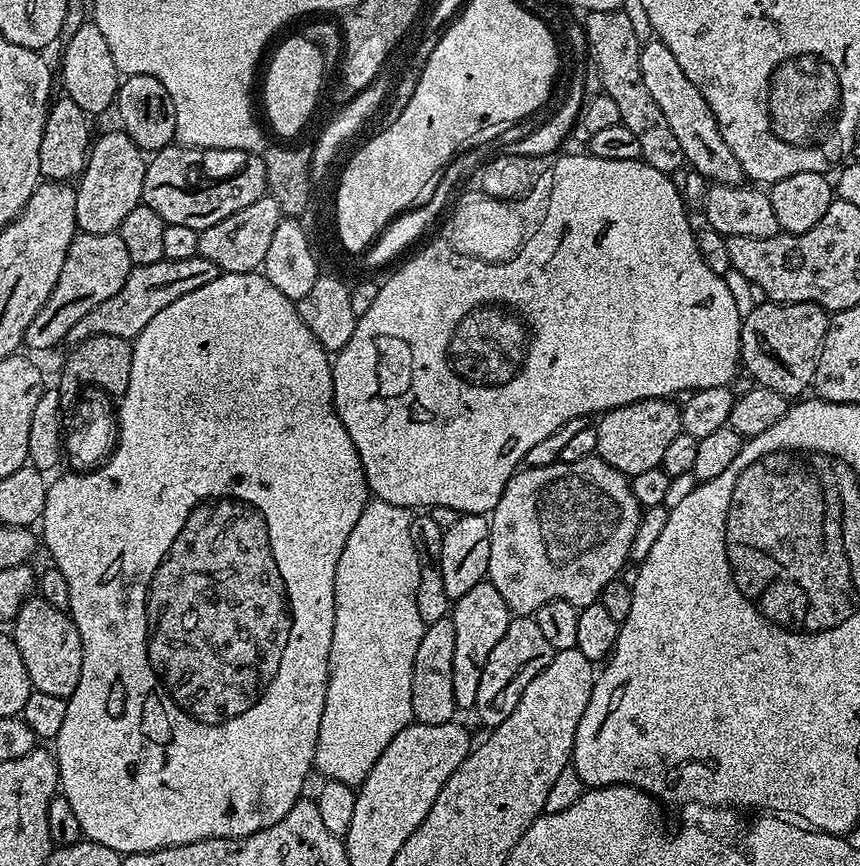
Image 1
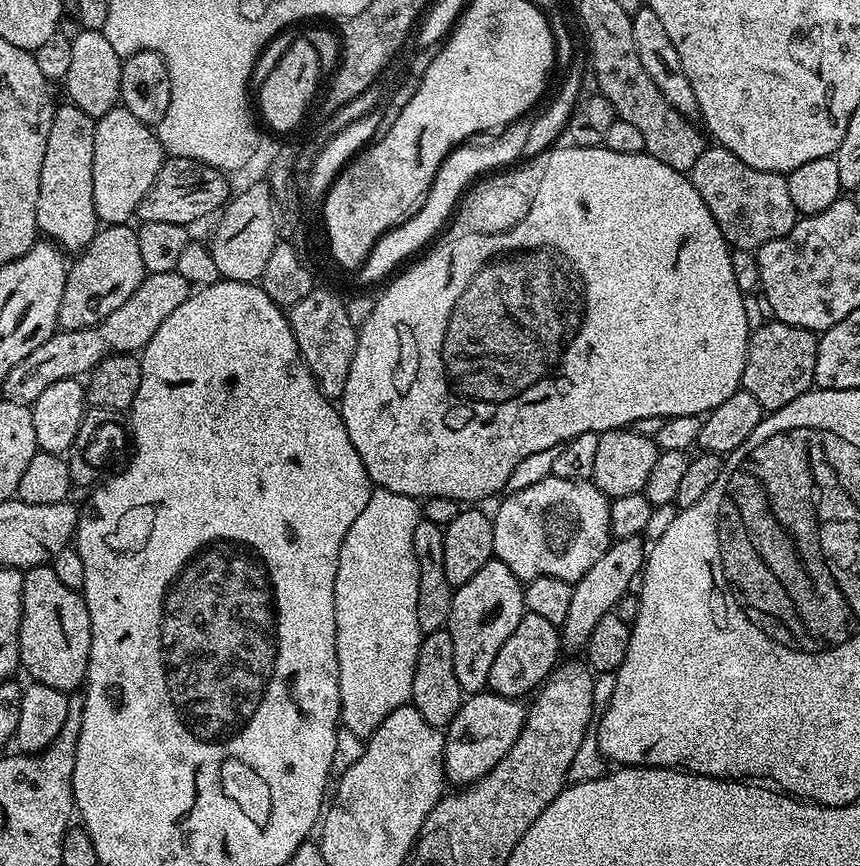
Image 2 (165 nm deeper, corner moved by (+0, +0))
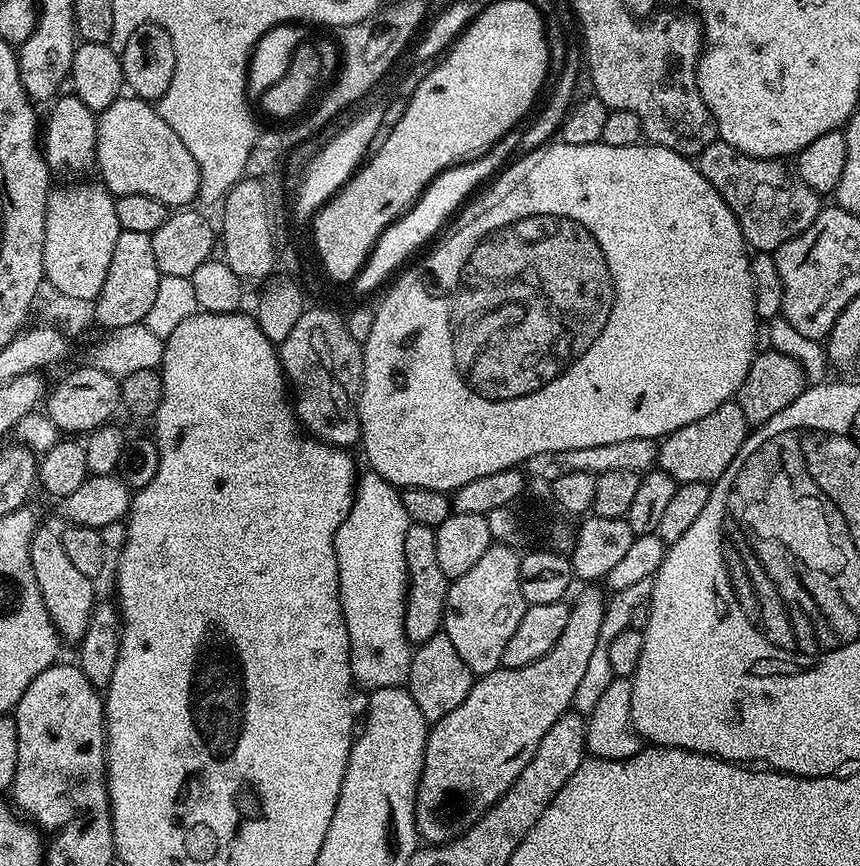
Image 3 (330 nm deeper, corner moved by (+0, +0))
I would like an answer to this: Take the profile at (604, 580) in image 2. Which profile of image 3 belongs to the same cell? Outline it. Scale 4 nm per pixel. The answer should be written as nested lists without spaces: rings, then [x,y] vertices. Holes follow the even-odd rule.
[[[603,587],[581,588],[584,589],[580,593],[575,593],[576,601],[571,601],[566,627],[545,656],[538,658],[538,662],[530,662],[530,666],[501,666],[479,677],[473,683],[470,694],[462,698],[462,706],[450,710],[446,718],[435,721],[429,727],[420,785],[416,791],[416,831],[421,841],[435,846],[464,836],[466,830],[473,828],[510,791],[522,770],[526,770],[530,758],[534,758],[542,738],[546,738],[546,730],[550,730],[550,726],[554,726],[554,722],[573,707],[575,691],[598,645],[606,603]]]

